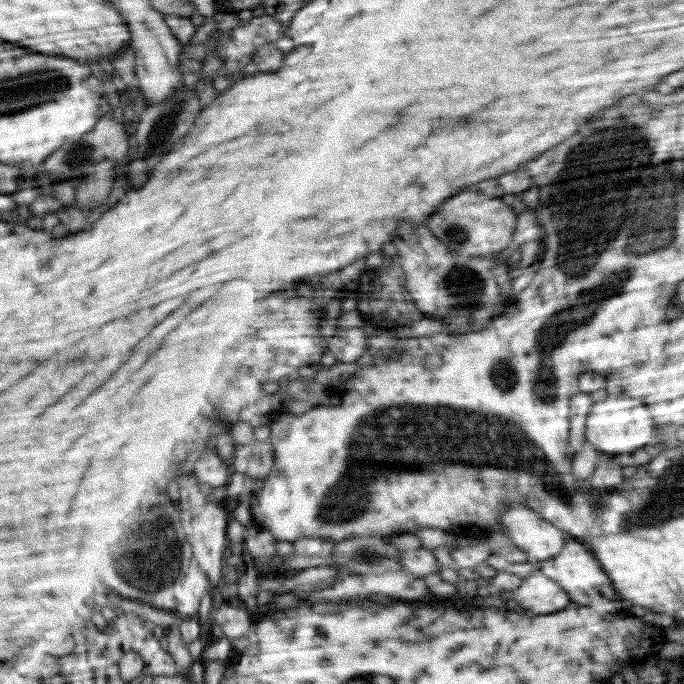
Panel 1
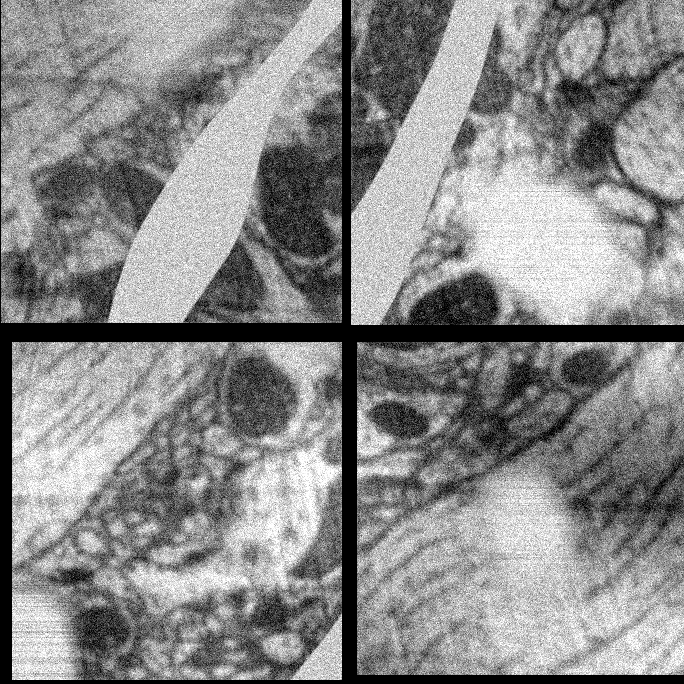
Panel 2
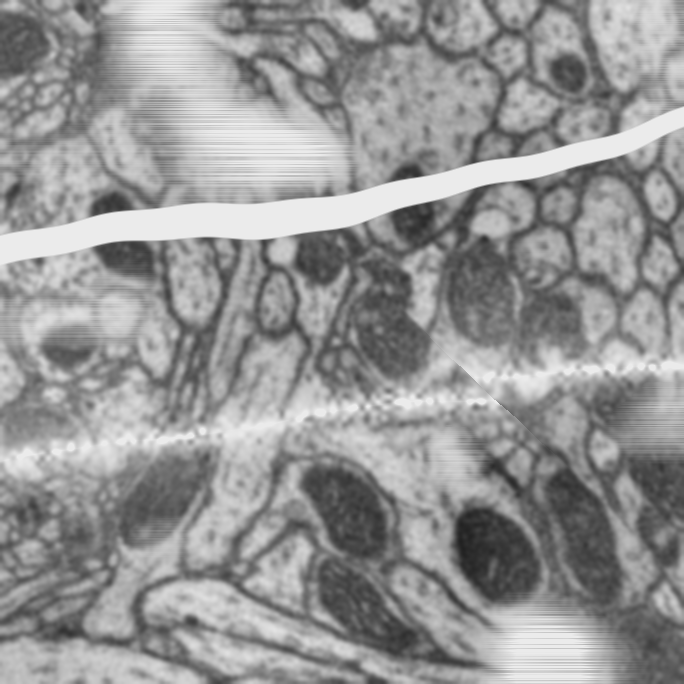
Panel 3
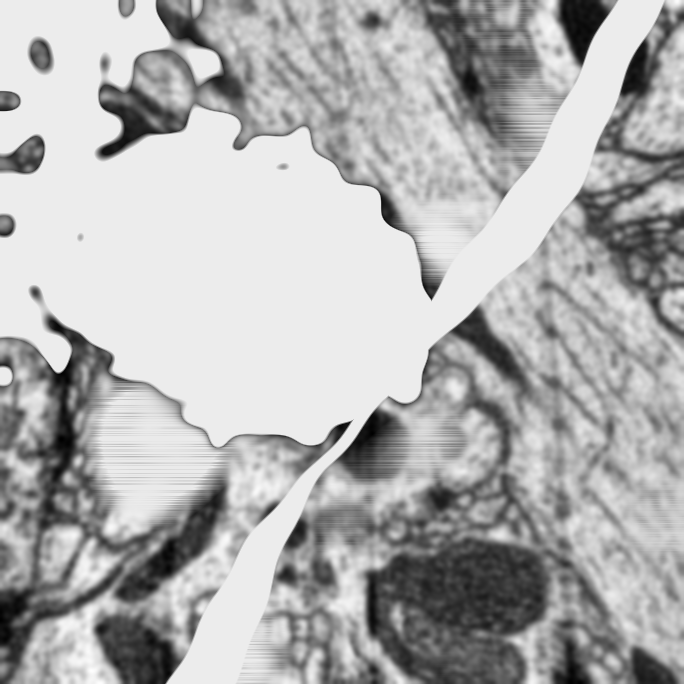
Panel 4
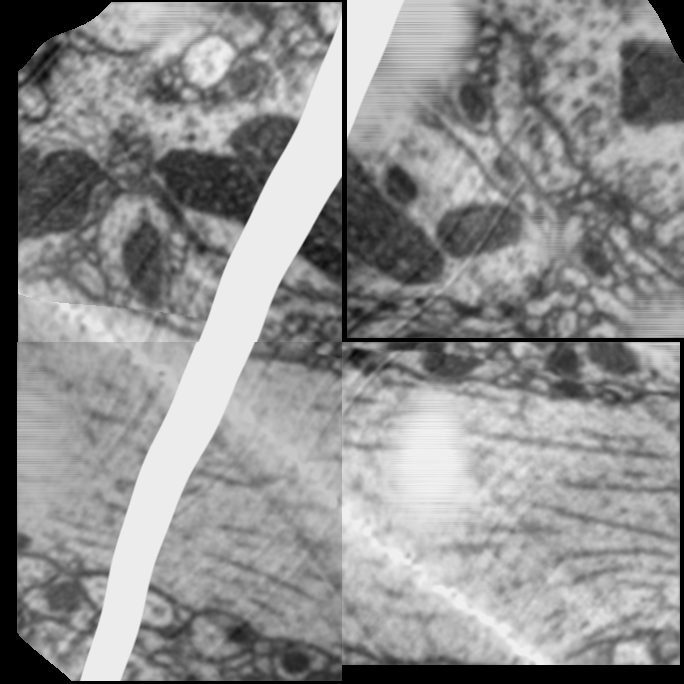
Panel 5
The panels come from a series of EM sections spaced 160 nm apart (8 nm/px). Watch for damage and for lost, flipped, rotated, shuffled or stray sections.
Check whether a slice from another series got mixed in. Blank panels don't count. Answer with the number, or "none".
3

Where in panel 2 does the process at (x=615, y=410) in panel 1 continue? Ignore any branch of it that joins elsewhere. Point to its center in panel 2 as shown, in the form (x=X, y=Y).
(x=579, y=50)

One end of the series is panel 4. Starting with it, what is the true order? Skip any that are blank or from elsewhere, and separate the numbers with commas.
4, 1, 5, 2

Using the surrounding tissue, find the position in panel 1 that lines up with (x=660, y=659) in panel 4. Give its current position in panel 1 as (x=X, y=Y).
(x=680, y=35)

